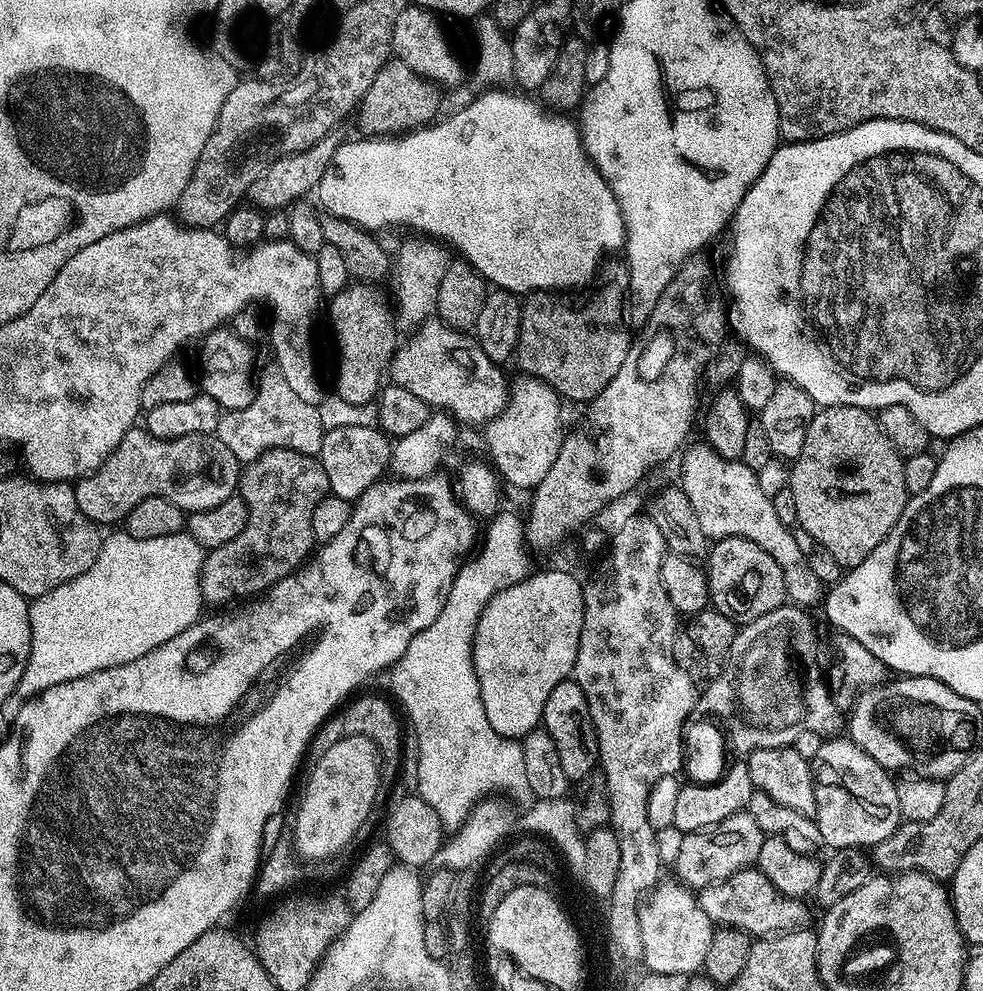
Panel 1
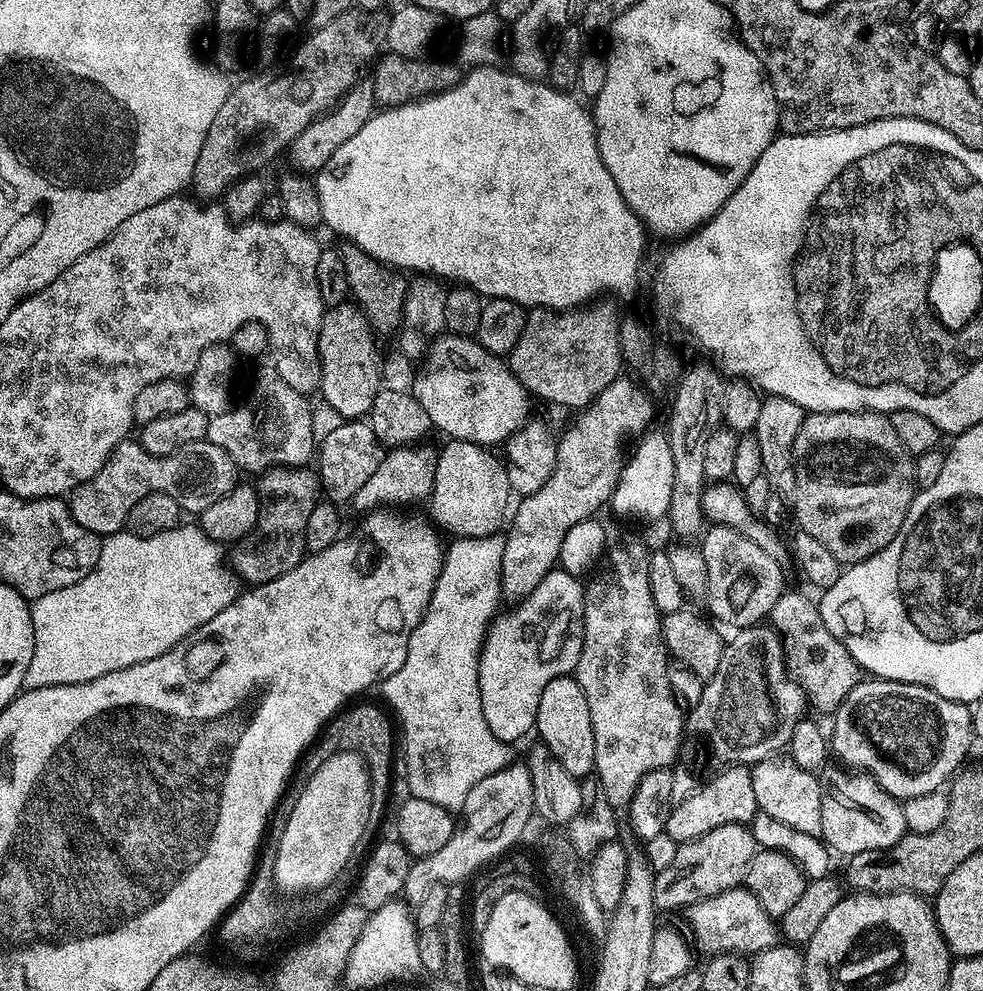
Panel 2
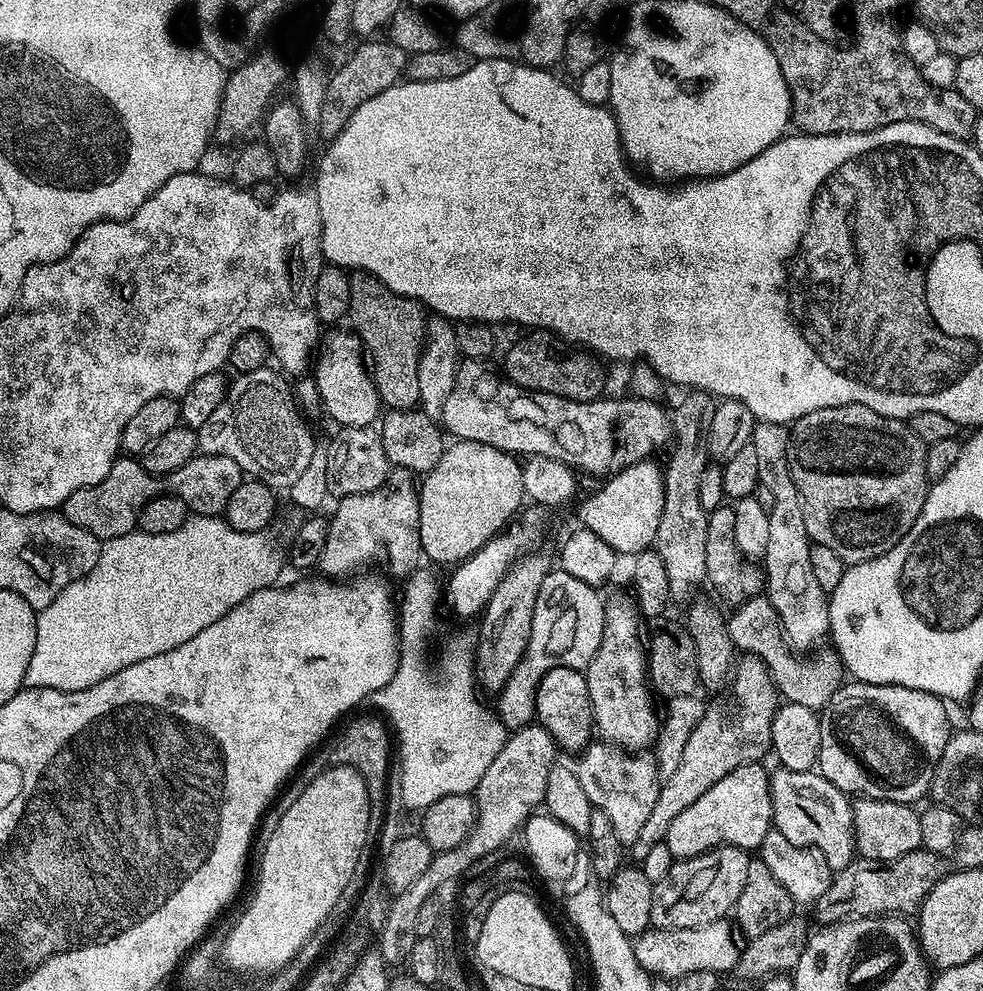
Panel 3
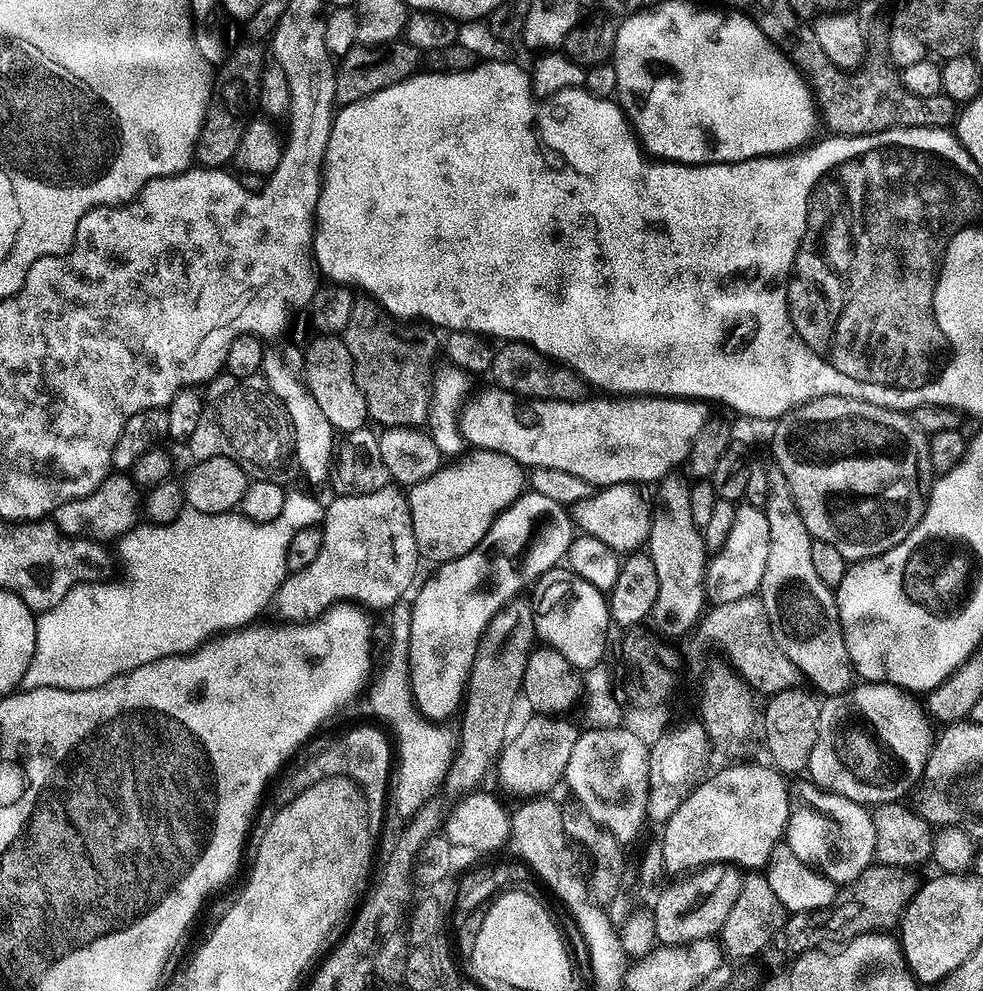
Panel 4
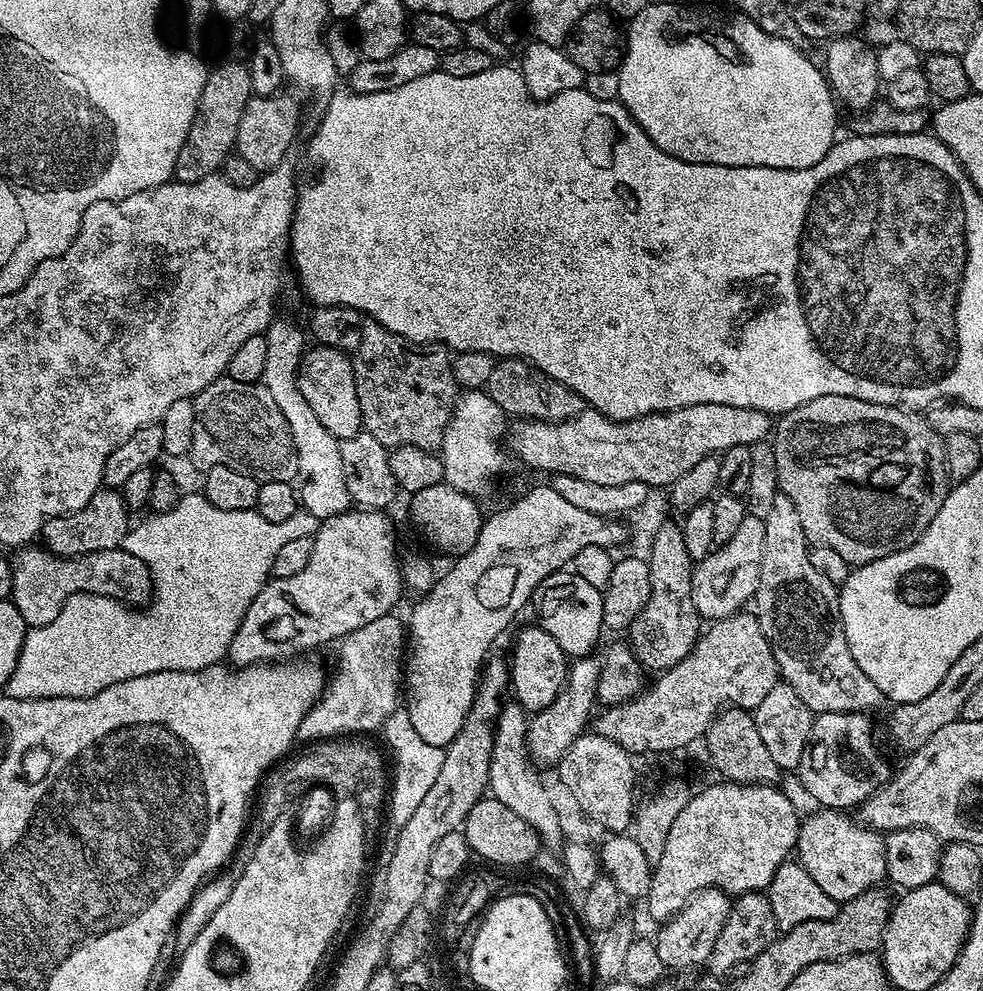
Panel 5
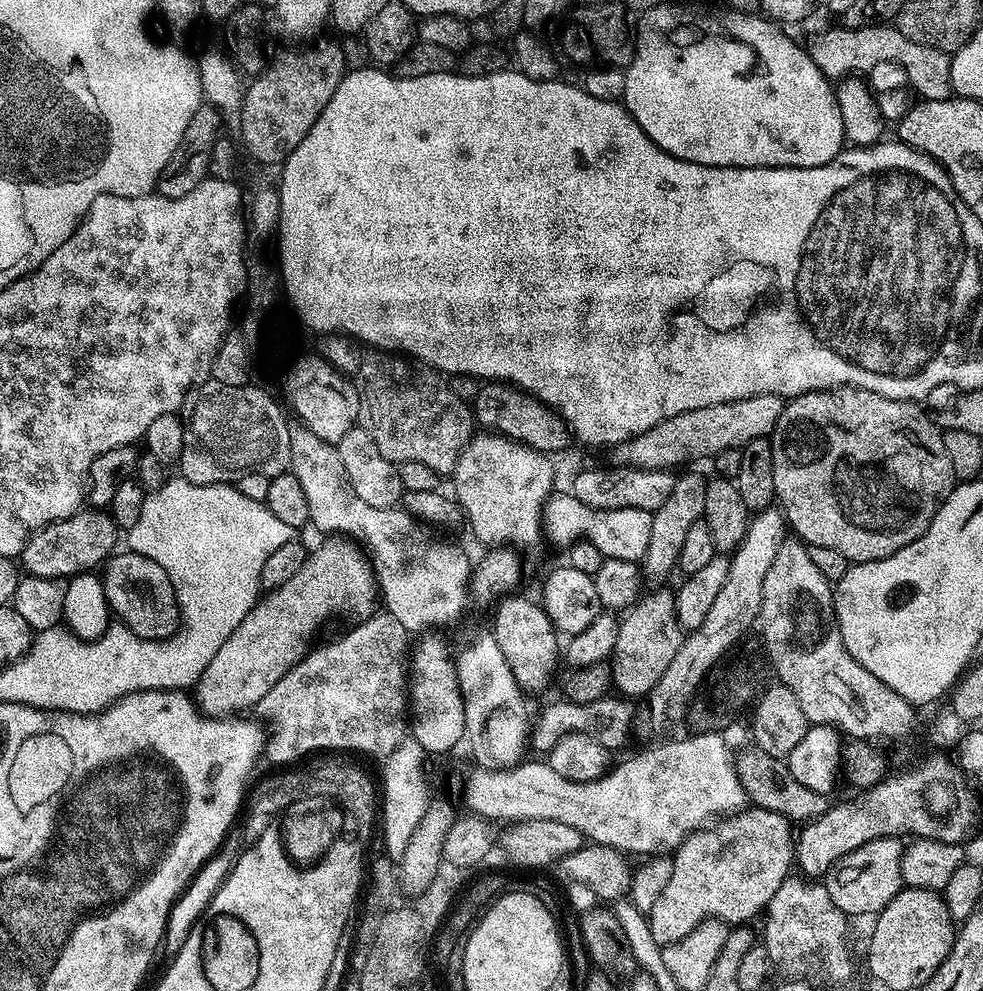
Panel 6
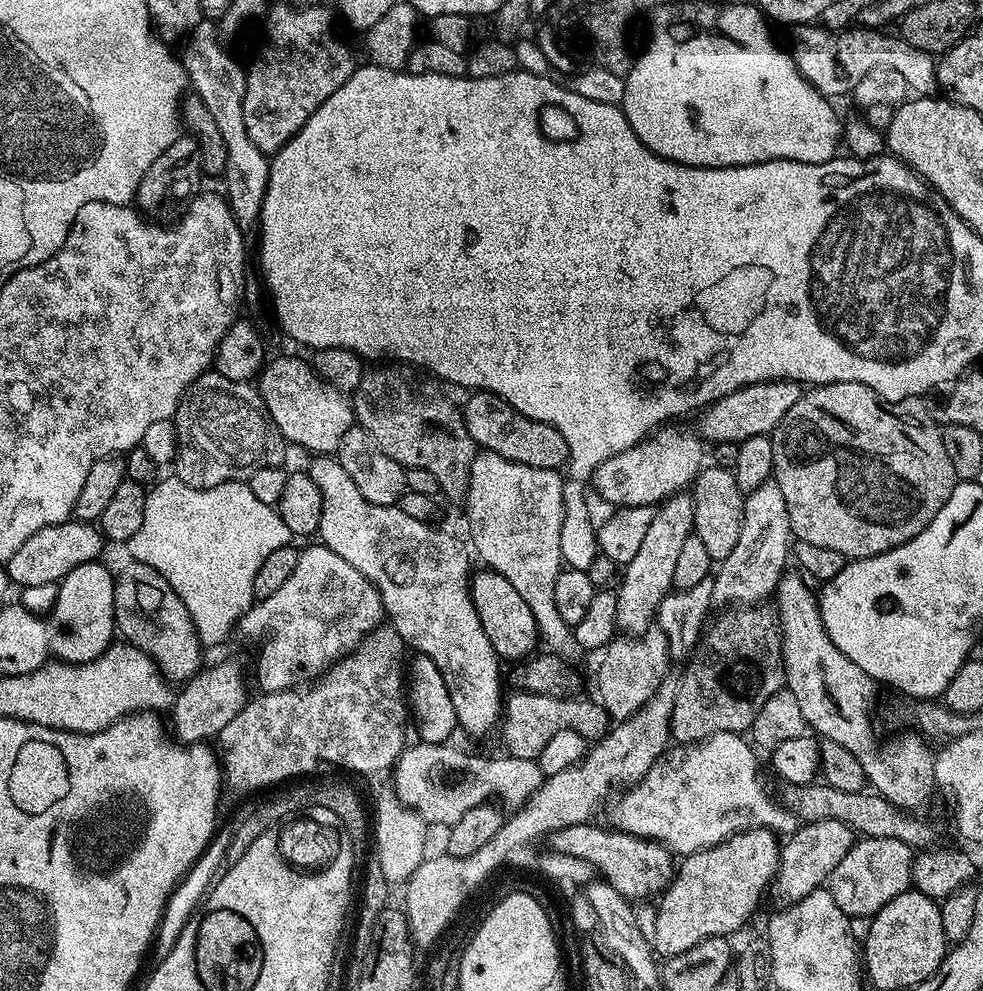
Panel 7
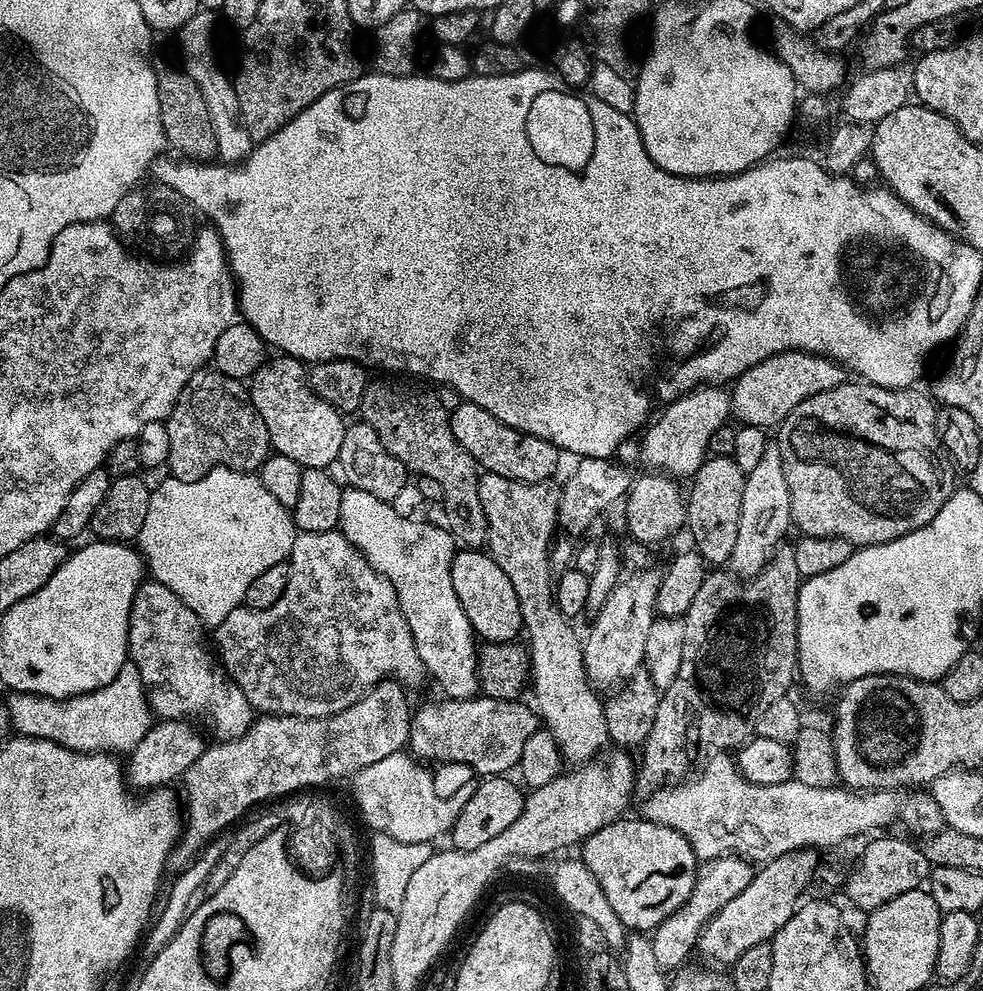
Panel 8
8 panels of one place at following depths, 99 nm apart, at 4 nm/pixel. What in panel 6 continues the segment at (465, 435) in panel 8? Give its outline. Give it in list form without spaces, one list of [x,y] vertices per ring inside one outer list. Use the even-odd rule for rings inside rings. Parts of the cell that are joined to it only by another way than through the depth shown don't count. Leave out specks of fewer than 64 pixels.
[[[509,382],[481,383],[474,401],[474,416],[477,421],[490,424],[491,429],[497,430],[501,435],[509,436],[511,440],[530,446],[534,450],[545,454],[560,452],[570,440],[568,421],[550,404],[543,404],[537,396],[517,388]]]

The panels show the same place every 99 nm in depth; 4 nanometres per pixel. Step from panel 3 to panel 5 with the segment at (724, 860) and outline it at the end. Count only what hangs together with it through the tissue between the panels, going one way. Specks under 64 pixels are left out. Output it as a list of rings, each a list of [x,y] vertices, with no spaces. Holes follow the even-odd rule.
[[[704,888],[695,892],[684,902],[682,910],[678,910],[659,925],[660,933],[654,936],[658,950],[658,958],[662,958],[665,969],[696,968],[707,965],[710,954],[714,950],[714,942],[718,942],[718,934],[722,934],[722,926],[726,926],[726,918],[732,909],[729,893],[720,888]]]

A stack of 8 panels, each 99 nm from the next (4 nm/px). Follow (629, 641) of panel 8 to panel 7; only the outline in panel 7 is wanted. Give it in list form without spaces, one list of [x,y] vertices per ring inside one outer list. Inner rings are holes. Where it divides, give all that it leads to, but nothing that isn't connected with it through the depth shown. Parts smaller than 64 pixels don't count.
[[[679,491],[653,511],[650,527],[628,565],[625,565],[616,588],[616,625],[626,634],[647,632],[655,619],[658,605],[673,589],[675,563],[678,562],[686,538],[694,535],[694,502],[687,491]]]

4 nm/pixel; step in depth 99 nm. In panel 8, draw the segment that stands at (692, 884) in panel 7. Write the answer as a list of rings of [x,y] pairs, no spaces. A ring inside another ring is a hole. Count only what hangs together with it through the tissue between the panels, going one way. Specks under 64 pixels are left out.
[[[734,855],[719,856],[713,860],[705,860],[697,867],[694,890],[690,890],[690,898],[670,918],[662,921],[658,927],[652,929],[650,939],[653,944],[655,961],[665,974],[672,974],[685,963],[688,955],[693,955],[697,942],[700,941],[700,931],[730,902],[730,898],[735,898],[750,886],[754,868],[749,861]]]

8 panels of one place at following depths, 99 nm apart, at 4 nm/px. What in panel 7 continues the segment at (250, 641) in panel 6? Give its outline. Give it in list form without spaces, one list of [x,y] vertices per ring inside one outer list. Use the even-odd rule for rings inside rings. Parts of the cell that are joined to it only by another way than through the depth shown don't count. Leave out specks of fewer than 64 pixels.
[[[216,664],[213,668],[207,668],[197,672],[191,680],[181,687],[184,689],[179,689],[176,692],[176,701],[170,709],[173,724],[171,727],[174,729],[175,739],[181,744],[198,744],[211,741],[211,736],[212,739],[219,737],[220,731],[226,726],[226,722],[230,722],[230,718],[237,716],[250,699],[250,693],[244,689],[244,676],[240,673],[238,665]]]

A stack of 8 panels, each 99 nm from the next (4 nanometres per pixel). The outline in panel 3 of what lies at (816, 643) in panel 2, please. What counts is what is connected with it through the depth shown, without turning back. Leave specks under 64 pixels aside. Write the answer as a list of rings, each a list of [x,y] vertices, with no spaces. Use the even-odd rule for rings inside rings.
[[[761,594],[735,609],[733,616],[727,617],[728,633],[733,645],[741,653],[753,654],[768,667],[777,693],[789,704],[805,704],[807,708],[823,709],[830,698],[846,680],[846,669],[835,650],[820,652],[817,656],[795,656],[776,616],[774,606],[767,595]]]

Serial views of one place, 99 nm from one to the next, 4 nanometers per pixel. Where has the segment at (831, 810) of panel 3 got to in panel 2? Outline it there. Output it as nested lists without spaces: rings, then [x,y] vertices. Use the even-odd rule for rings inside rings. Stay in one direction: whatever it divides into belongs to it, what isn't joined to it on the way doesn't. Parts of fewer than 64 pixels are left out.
[[[787,754],[762,758],[757,764],[751,765],[751,769],[754,798],[759,811],[778,818],[778,822],[786,822],[786,826],[794,826],[794,830],[802,830],[802,834],[820,836],[824,789],[817,773],[802,770],[802,766],[794,763]]]

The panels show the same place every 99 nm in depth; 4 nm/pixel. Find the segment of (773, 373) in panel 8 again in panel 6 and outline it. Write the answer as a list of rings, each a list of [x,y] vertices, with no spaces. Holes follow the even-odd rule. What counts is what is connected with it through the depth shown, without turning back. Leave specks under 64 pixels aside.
[[[762,394],[754,398],[731,400],[730,402],[722,402],[698,410],[686,410],[686,414],[674,414],[674,418],[666,418],[662,422],[658,422],[658,426],[633,436],[631,440],[625,440],[623,444],[615,445],[615,463],[635,469],[676,470],[679,464],[684,464],[687,460],[705,459],[704,461],[707,461],[711,457],[722,454],[722,450],[730,450],[731,448],[744,449],[748,443],[753,442],[755,439],[771,437],[785,403],[786,400],[783,396]]]

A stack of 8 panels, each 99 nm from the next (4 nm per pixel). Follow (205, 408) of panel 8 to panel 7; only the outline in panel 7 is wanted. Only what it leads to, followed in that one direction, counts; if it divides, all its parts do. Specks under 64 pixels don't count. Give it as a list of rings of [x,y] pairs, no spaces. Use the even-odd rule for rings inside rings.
[[[209,370],[189,386],[176,408],[174,423],[178,450],[174,461],[175,479],[191,488],[213,488],[231,480],[247,481],[258,470],[278,468],[285,462],[284,435],[264,405],[255,387],[221,379]]]

